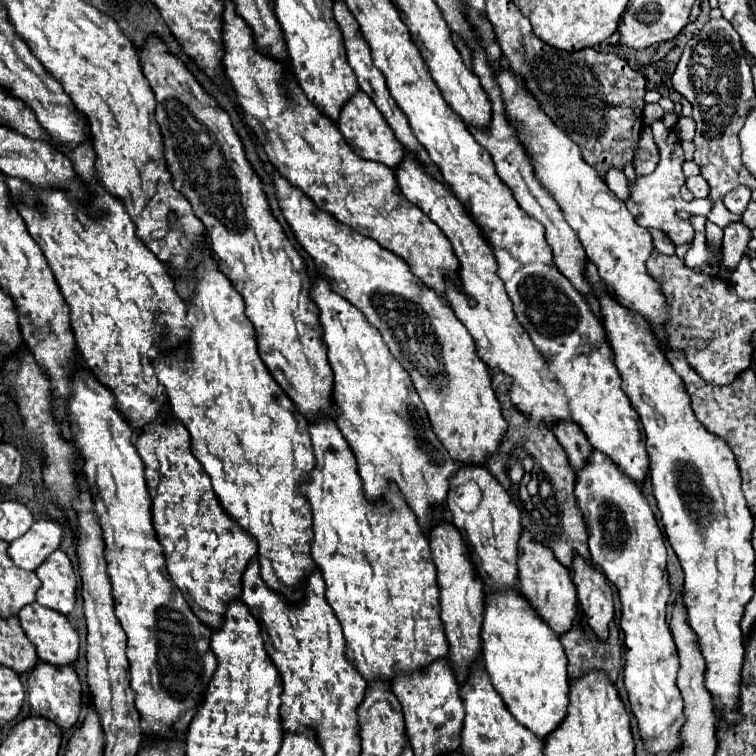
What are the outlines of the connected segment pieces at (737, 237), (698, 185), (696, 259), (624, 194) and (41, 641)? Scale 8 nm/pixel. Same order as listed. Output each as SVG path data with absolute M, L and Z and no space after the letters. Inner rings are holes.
M735 221L725 227L725 237L723 237L723 255L725 257L723 257L723 261L729 269L735 269L741 255L745 255L749 239L751 239L751 231L743 223Z
M701 175L699 177L689 177L685 181L685 187L693 193L695 199L705 199L709 195L709 185L707 185L707 181L703 181Z
M692 216L690 221L695 236L691 248L684 257L685 264L695 271L715 276L719 272L719 265L713 260L706 246L705 223L707 218L705 216Z
M609 169L605 181L607 181L607 185L611 187L611 191L613 191L621 201L627 201L629 189L627 189L627 177L623 175L623 171L619 171L619 169Z
M29 603L19 611L19 621L41 661L69 665L77 659L79 635L63 613L55 613L39 603Z

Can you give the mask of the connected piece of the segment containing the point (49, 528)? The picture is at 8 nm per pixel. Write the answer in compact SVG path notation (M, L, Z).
M35 521L31 529L9 543L11 561L27 571L35 571L61 543L61 527L53 521Z

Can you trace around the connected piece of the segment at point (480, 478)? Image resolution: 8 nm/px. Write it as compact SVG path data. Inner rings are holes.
M461 463L455 477L449 479L449 485L451 485L451 491L447 495L447 509L451 511L453 523L459 527L463 539L467 541L467 545L471 549L469 557L471 557L479 577L483 579L485 587L487 589L515 587L517 585L517 541L521 537L521 511L519 511L519 507L515 505L511 495L503 489L503 485L499 485L499 481L495 481L495 477L489 473L489 469L485 469L485 465ZM471 479L477 481L477 485L481 487L483 499L481 499L477 511L465 513L455 505L453 489L457 485L471 481Z

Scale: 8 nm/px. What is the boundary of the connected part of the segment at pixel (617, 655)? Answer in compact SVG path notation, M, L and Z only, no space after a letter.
M579 609L571 629L561 635L561 643L569 659L569 677L579 677L579 673L587 673L587 669L603 669L611 681L615 681L623 669L619 629L615 621L611 621L609 639L603 641L595 635L587 623L587 617Z

